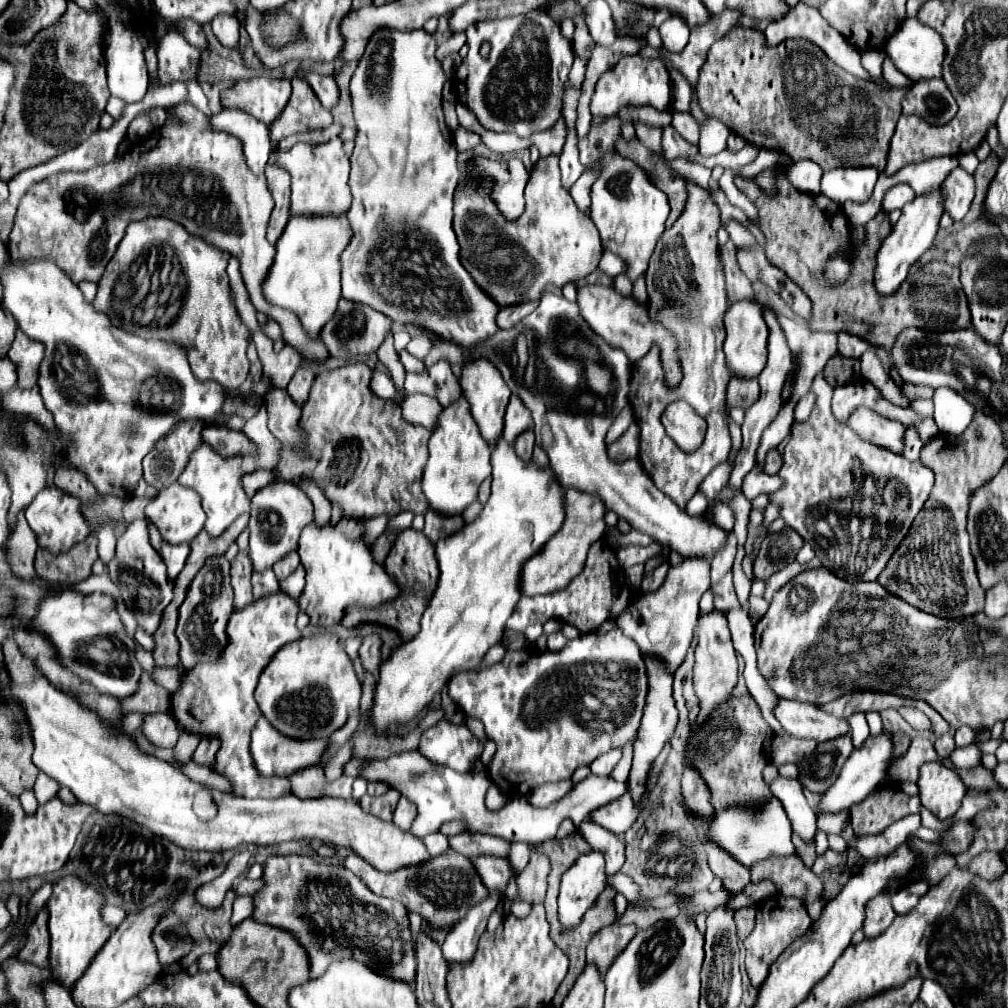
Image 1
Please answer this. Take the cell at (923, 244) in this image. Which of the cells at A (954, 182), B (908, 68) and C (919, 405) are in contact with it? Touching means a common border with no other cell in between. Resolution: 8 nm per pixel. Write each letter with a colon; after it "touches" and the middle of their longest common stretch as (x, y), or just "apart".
A: touches (941, 199)
B: apart
C: apart

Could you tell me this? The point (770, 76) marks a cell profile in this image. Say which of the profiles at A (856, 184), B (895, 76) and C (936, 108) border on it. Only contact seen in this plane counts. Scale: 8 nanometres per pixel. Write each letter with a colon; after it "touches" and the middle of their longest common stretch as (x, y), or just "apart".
A: touches (854, 166)
B: touches (899, 86)
C: touches (902, 100)

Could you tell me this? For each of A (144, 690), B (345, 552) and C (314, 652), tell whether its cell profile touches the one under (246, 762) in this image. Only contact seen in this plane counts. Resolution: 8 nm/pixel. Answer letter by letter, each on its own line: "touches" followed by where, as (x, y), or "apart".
A: touches (168, 702)
B: touches (297, 604)
C: touches (265, 667)

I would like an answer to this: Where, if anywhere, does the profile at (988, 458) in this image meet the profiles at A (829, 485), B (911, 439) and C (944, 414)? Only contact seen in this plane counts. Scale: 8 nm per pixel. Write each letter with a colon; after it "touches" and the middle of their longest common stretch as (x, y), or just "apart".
A: touches (927, 465)
B: touches (919, 451)
C: touches (963, 430)

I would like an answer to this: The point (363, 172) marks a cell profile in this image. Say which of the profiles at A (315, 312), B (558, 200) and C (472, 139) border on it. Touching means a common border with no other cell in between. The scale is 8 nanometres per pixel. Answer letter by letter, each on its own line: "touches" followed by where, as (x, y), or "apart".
A: touches (340, 255)
B: touches (459, 251)
C: touches (453, 141)

